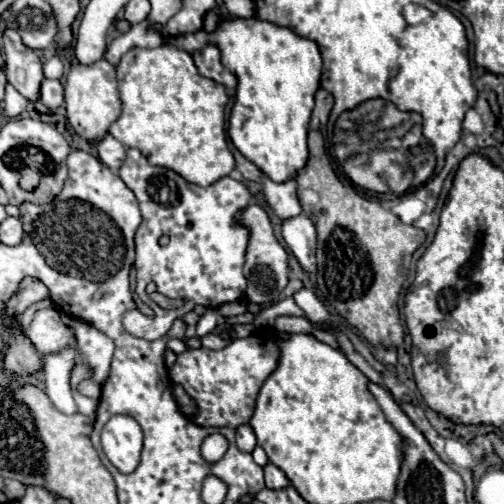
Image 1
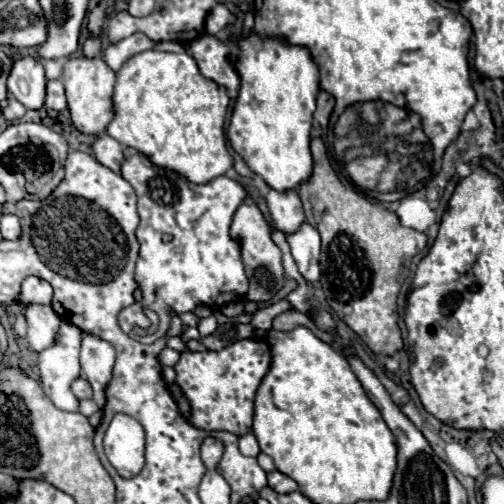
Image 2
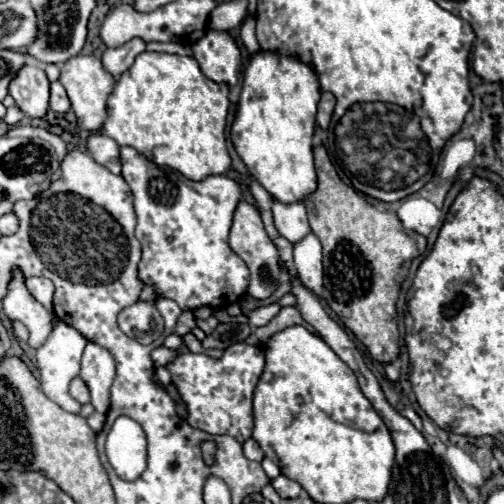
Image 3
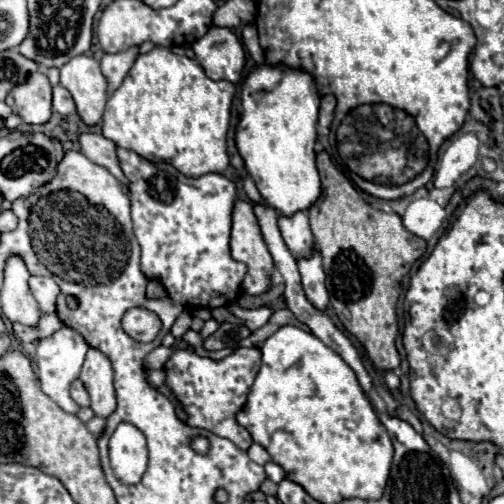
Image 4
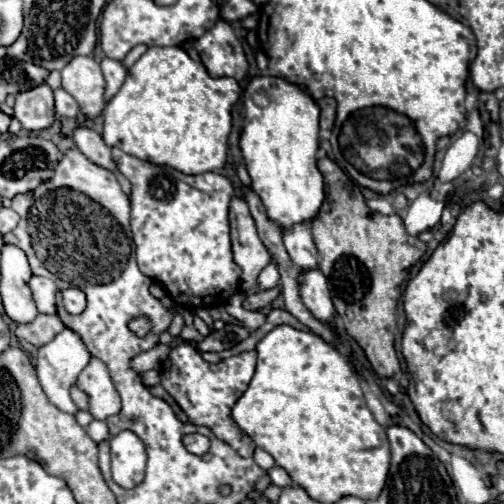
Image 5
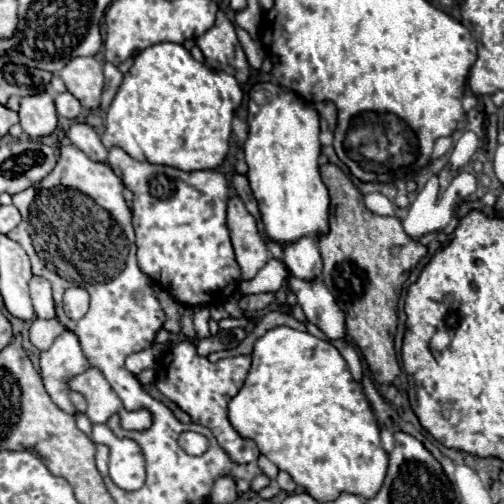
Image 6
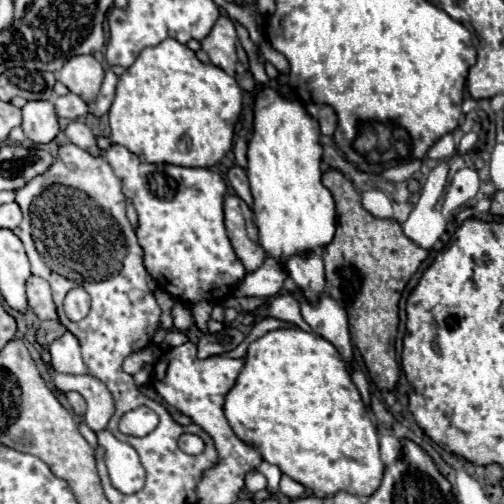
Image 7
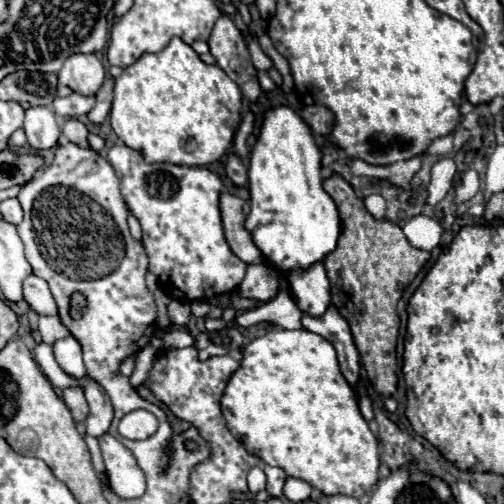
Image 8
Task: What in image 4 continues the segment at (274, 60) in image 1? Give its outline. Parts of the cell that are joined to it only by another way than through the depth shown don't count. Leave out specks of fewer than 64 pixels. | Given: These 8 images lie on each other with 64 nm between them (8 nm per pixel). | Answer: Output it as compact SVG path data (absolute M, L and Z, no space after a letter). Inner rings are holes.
M264 64L258 66L252 74L248 74L240 98L242 98L242 116L236 128L236 146L264 202L282 216L292 216L292 212L306 212L322 196L322 182L316 170L316 152L314 152L318 136L316 124L318 124L320 98L316 94L312 76L286 66L272 68Z

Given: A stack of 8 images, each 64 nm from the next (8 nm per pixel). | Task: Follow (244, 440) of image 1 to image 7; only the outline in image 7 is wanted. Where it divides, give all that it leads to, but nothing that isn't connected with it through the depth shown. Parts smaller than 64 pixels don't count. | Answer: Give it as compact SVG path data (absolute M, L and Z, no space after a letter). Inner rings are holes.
M262 462L262 464L258 466L258 470L260 470L260 472L266 476L266 480L268 480L266 490L268 490L270 494L276 494L278 488L280 488L280 476L282 476L280 468L278 468L278 466L272 466L272 464L268 464L268 462Z

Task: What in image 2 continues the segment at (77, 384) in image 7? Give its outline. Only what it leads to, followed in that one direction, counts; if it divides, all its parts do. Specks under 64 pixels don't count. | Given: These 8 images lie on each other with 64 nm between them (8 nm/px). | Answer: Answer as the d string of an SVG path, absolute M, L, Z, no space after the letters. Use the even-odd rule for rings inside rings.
M82 334L80 366L82 366L82 376L90 382L92 390L94 390L92 400L102 410L104 400L106 400L106 388L112 380L112 368L114 368L112 344L100 340L98 336Z

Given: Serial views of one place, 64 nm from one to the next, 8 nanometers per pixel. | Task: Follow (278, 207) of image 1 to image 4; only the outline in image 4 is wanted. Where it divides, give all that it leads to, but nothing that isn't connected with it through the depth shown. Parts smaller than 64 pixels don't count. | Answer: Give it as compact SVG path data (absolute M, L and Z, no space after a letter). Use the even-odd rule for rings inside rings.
M298 212L298 214L290 216L290 218L278 216L278 228L282 232L282 238L284 238L288 250L296 258L312 256L312 252L316 252L306 212Z

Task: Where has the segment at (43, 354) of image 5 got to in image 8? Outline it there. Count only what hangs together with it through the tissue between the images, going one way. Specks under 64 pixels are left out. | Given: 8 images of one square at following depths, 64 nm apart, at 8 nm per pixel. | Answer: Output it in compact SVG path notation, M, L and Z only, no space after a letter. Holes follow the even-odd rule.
M74 336L64 338L64 340L56 340L54 342L54 356L66 374L70 374L74 378L86 376L86 368L82 362L82 348Z

